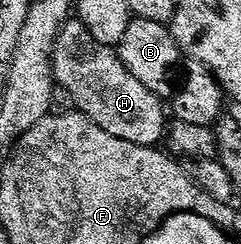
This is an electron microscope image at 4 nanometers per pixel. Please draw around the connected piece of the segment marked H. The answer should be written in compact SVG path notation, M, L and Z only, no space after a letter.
M68 20L57 38L51 61L56 85L69 90L74 107L94 124L101 126L101 130L113 134L113 138L121 138L146 148L154 148L160 143L158 140L164 139L164 101L145 90L145 86L141 86L141 82L137 82L137 78L125 70L118 51L97 42L82 20Z

